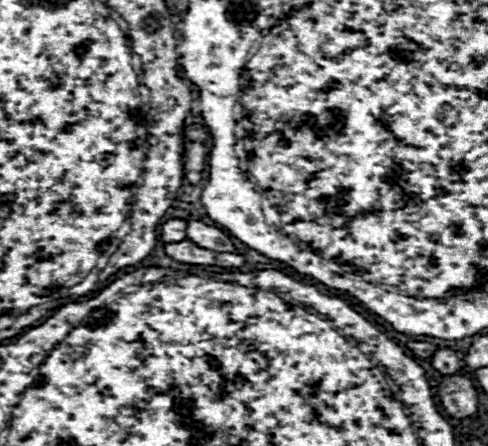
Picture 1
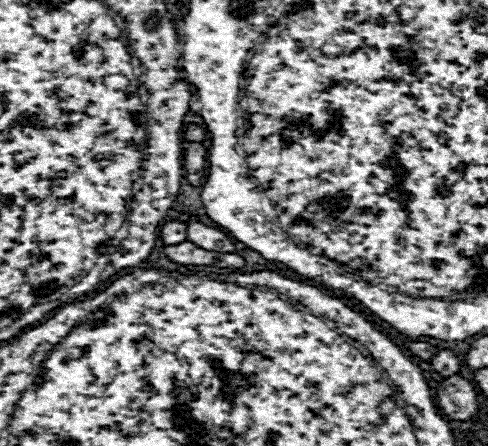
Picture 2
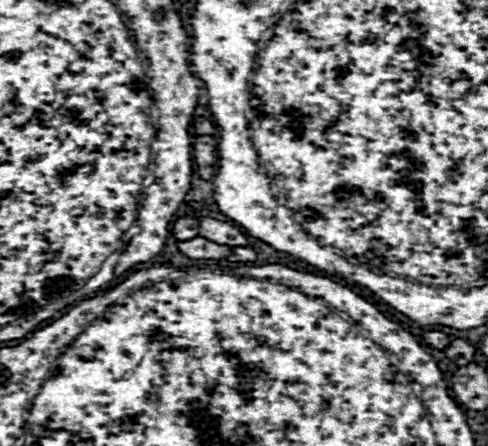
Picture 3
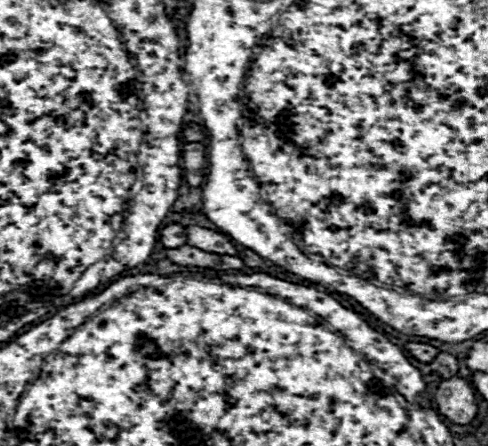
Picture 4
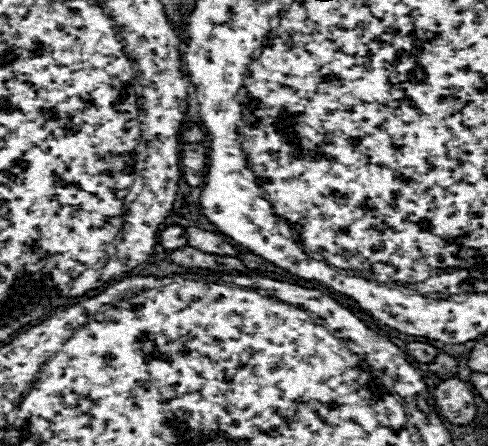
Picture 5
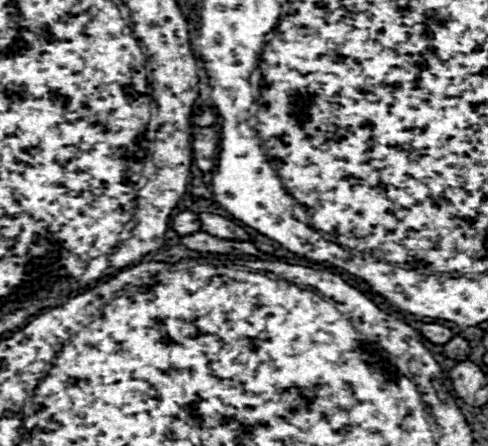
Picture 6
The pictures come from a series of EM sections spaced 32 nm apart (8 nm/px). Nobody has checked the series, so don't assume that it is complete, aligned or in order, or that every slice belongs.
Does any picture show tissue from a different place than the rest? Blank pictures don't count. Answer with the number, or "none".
none

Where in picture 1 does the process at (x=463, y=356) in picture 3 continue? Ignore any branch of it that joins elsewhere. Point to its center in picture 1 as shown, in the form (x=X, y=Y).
(x=446, y=362)

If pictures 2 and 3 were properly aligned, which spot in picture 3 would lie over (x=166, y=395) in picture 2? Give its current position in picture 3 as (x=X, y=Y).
(x=182, y=389)

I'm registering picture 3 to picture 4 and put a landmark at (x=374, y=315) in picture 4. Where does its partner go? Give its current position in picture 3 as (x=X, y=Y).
(x=388, y=304)

